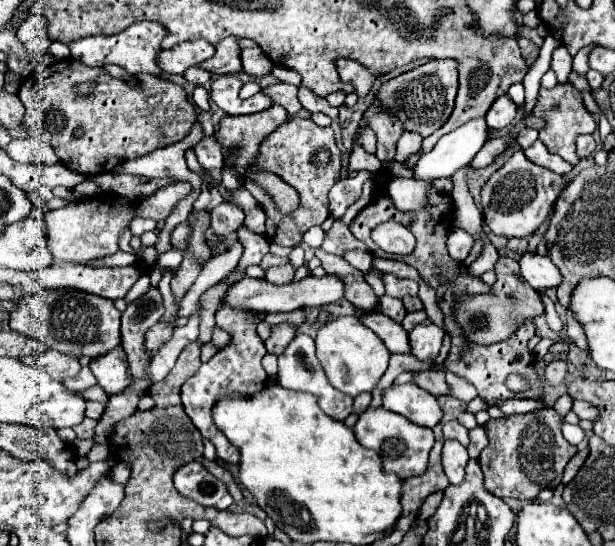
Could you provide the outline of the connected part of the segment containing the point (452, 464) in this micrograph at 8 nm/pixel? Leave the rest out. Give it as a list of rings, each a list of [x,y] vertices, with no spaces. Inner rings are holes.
[[[452,439],[444,441],[442,465],[450,479],[450,485],[460,485],[464,481],[464,469],[466,469],[468,459],[470,457],[468,457],[468,451],[464,445],[460,445],[458,441],[452,441]]]

